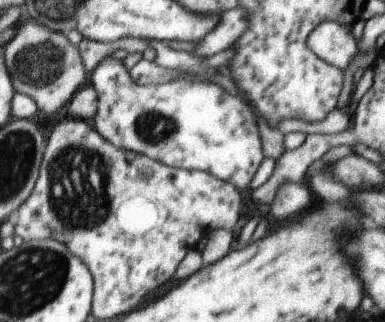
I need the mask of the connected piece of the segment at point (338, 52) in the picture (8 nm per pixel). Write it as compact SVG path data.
M336 21L319 23L311 31L307 46L326 63L344 70L354 55L350 26Z

